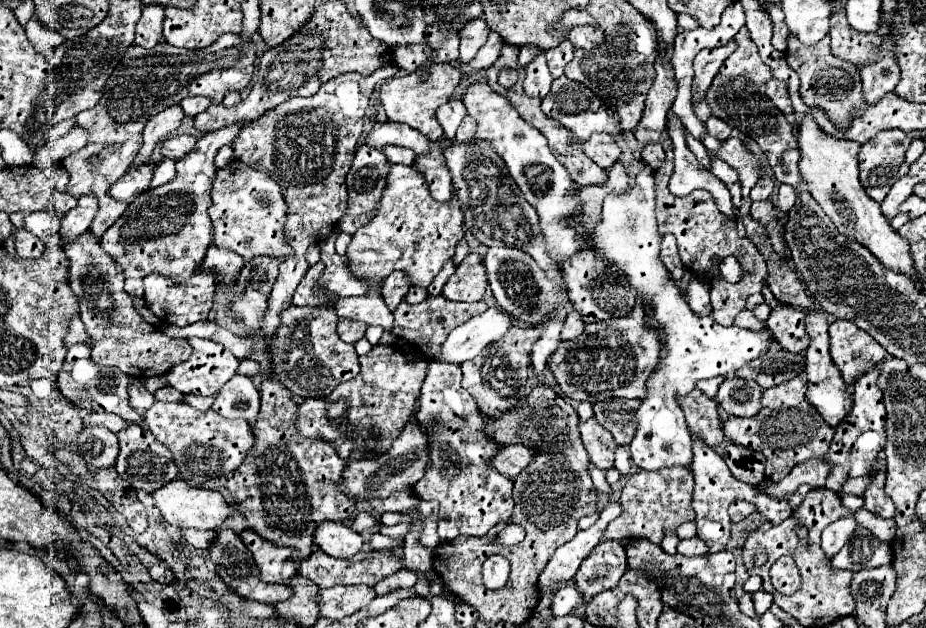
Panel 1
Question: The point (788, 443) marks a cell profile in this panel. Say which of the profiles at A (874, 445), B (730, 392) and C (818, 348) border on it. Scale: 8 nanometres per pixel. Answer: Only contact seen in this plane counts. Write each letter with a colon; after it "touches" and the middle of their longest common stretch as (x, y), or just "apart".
A: touches (830, 443)
B: touches (750, 416)
C: touches (813, 406)

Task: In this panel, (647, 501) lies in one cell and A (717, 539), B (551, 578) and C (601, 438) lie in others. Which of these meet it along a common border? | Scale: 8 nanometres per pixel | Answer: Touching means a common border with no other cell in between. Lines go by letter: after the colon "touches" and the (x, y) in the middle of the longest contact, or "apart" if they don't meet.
A: touches (692, 493)
B: touches (613, 520)
C: apart

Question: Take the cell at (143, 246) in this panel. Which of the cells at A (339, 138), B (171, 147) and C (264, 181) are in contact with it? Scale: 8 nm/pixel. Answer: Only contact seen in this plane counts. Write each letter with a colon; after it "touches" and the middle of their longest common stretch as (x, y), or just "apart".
A: touches (237, 135)
B: touches (189, 151)
C: touches (209, 207)

